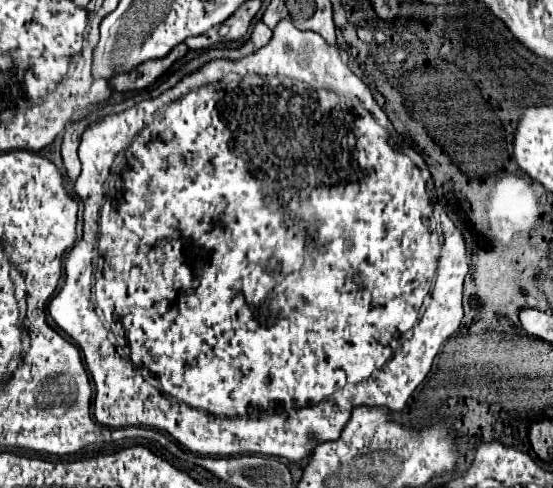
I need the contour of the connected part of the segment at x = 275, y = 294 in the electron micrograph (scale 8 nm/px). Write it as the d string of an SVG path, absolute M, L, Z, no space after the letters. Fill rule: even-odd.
M281 19L277 23L271 43L257 49L257 53L237 59L233 61L233 65L229 59L211 59L191 75L185 75L175 87L161 93L159 97L141 101L121 113L105 115L89 125L79 145L79 159L83 163L83 169L75 181L75 193L83 201L84 207L83 239L71 251L67 251L65 285L51 299L47 309L57 327L63 329L71 339L75 339L75 343L83 351L87 369L95 383L95 419L105 427L157 427L161 431L167 431L183 447L199 455L233 457L243 453L259 453L285 457L289 461L301 461L311 455L311 449L315 449L315 445L339 439L355 407L385 407L393 413L399 413L417 385L427 377L439 347L459 329L464 314L461 305L464 280L469 273L467 249L461 230L453 225L445 211L433 210L431 197L425 189L425 181L431 179L431 174L419 151L414 149L412 157L410 149L413 152L409 144L406 146L403 136L395 131L383 109L375 103L369 87L341 61L339 47L329 45L321 35L313 31L297 29L287 19ZM121 329L125 335L129 358L123 353L115 336L115 331L120 332ZM131 363L137 369L147 369L153 379L143 379Z

